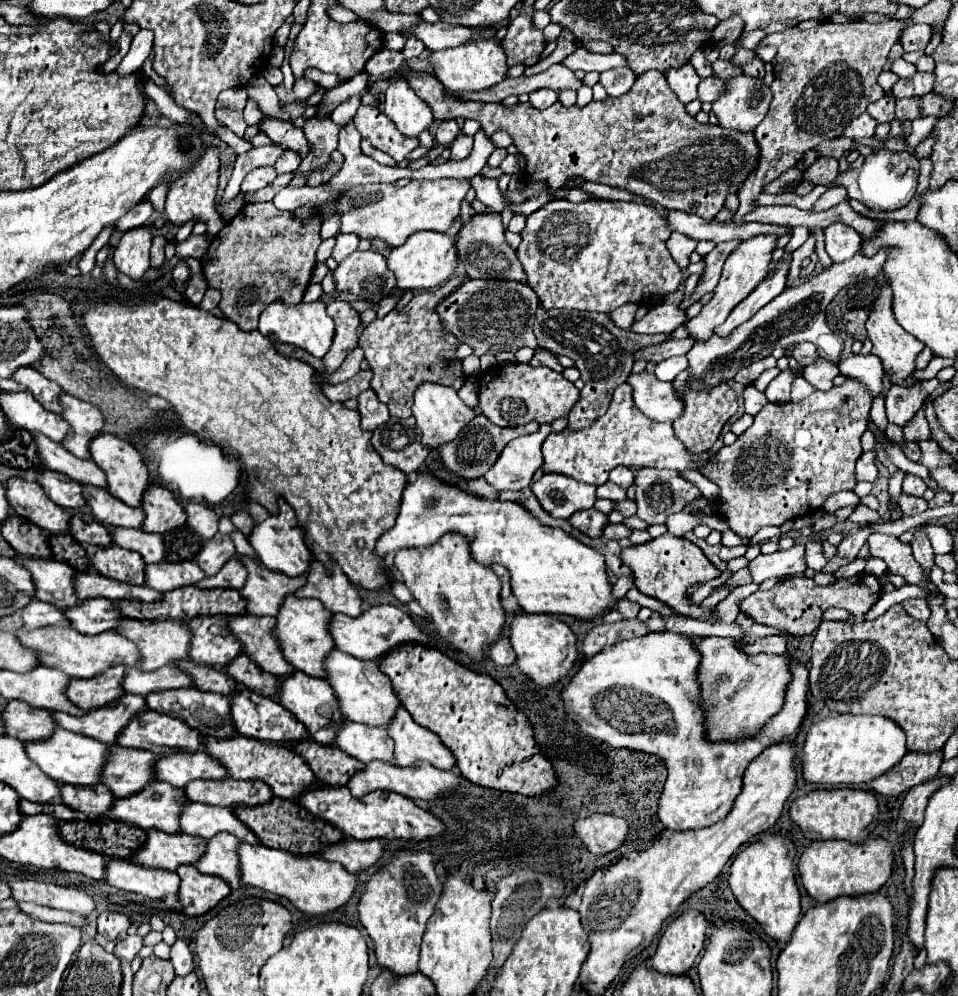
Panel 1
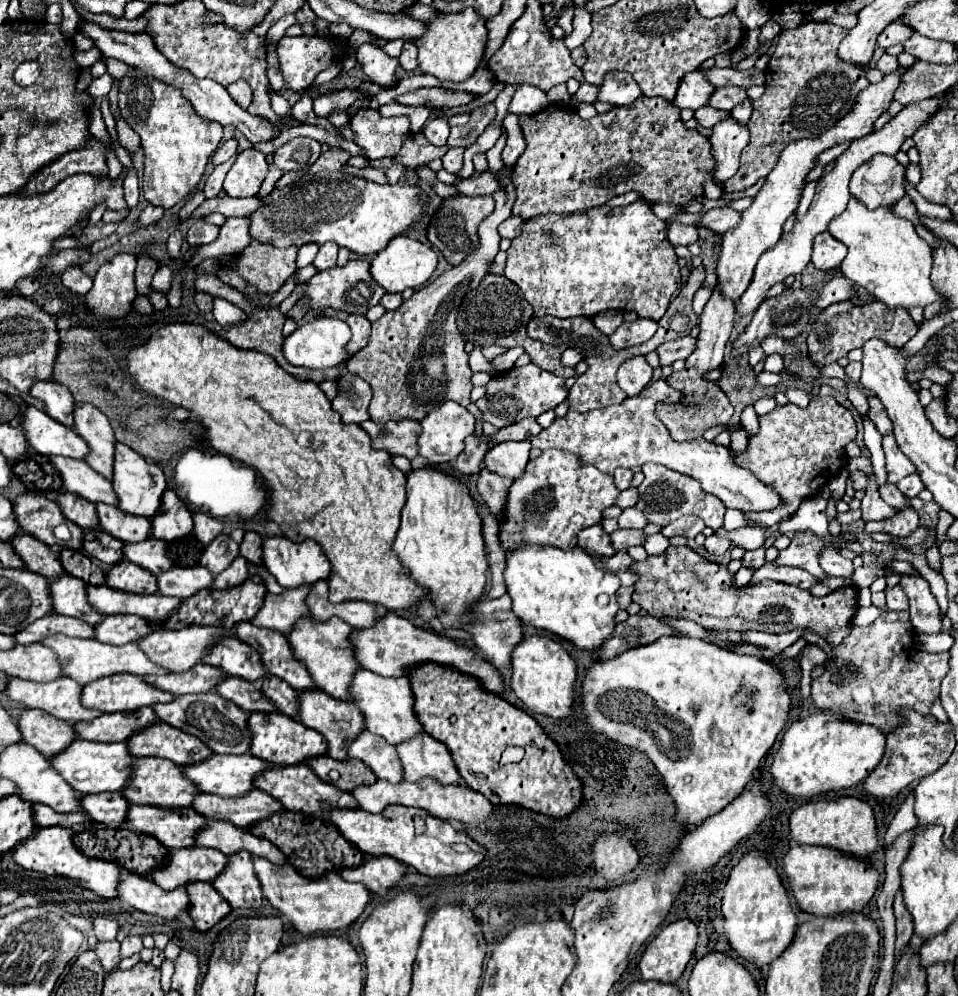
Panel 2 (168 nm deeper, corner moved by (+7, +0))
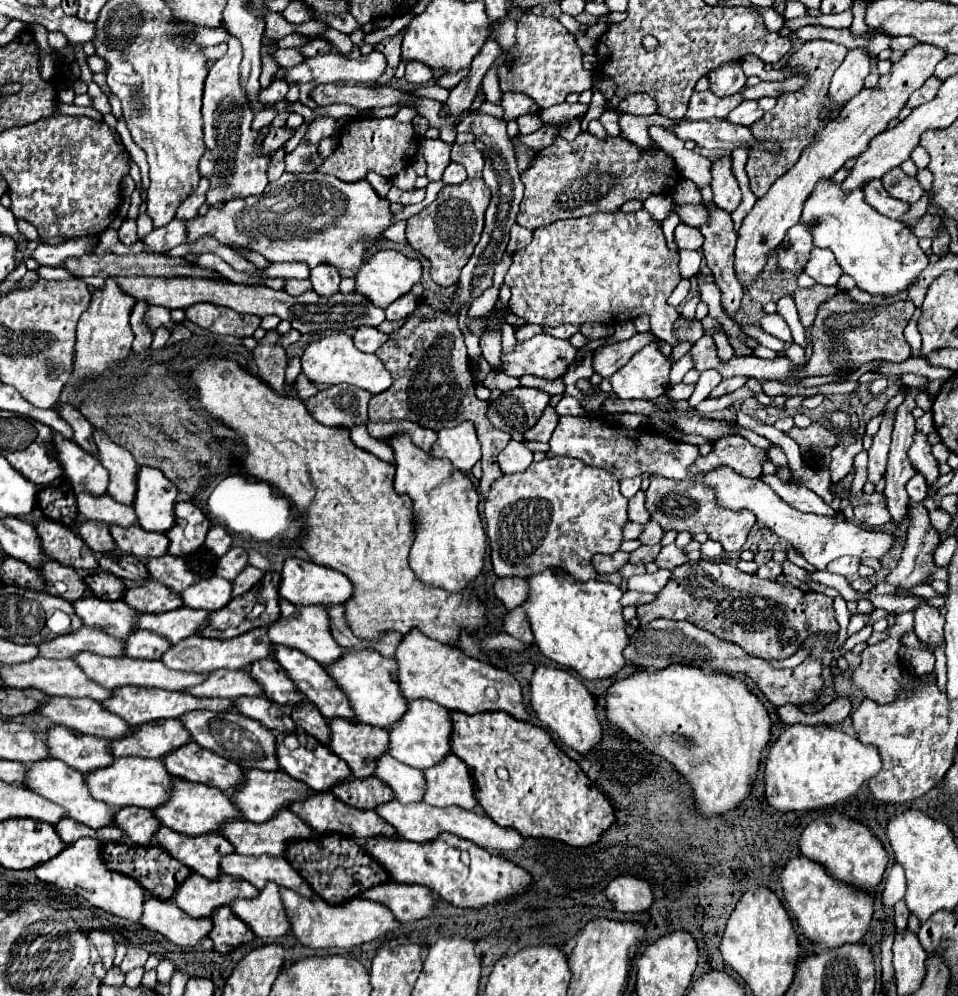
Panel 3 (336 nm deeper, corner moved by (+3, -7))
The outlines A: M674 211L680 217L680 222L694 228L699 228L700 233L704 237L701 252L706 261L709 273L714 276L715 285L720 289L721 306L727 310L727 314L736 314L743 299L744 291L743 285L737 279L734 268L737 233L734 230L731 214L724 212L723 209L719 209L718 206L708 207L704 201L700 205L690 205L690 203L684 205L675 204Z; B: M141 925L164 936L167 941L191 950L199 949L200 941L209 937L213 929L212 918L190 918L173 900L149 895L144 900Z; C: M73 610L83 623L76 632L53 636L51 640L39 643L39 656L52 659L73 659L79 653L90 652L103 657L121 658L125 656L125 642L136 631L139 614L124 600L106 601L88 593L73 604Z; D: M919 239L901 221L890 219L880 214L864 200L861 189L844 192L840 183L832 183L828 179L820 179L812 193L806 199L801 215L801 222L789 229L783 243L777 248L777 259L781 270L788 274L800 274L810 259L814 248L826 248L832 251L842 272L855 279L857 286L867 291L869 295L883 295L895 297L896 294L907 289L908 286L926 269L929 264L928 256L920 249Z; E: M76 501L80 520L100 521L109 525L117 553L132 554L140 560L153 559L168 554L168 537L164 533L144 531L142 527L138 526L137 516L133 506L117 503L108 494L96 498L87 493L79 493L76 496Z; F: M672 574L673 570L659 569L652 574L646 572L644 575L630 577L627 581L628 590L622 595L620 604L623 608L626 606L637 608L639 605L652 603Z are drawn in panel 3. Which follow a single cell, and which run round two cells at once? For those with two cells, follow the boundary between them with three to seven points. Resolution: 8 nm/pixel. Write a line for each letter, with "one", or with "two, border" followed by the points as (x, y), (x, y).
A: two, border (700, 205), (706, 209), (708, 217), (698, 227)
B: one
C: two, border (83, 626), (99, 628), (123, 641)
D: two, border (801, 222), (807, 223), (810, 226), (814, 247)
E: two, border (136, 525), (124, 527), (112, 524), (109, 526)
F: two, border (628, 590), (632, 589), (656, 594)

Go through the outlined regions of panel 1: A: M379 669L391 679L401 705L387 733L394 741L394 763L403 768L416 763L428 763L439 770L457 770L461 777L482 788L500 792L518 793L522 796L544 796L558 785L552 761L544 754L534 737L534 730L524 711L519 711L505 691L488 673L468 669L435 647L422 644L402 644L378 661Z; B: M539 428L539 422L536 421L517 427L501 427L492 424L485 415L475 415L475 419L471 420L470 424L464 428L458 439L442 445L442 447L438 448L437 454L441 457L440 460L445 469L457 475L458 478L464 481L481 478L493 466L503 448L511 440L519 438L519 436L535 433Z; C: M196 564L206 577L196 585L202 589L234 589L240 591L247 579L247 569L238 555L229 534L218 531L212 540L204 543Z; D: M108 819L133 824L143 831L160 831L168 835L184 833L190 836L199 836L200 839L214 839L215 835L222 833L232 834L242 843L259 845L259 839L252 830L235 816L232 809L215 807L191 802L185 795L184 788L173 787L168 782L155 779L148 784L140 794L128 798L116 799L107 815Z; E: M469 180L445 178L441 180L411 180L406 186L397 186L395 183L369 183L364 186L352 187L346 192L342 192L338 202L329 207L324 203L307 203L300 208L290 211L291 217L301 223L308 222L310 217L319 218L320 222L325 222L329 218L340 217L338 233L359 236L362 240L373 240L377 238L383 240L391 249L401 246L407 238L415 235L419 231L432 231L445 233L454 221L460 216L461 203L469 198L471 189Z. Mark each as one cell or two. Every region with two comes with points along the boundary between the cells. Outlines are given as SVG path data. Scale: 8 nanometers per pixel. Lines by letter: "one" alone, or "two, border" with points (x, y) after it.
A: two, border (402, 707), (419, 724), (428, 727), (452, 753), (455, 759), (455, 769)
B: one
C: two, border (236, 555), (214, 575), (206, 577)
D: two, border (189, 802), (182, 808), (179, 816), (182, 832)
E: one

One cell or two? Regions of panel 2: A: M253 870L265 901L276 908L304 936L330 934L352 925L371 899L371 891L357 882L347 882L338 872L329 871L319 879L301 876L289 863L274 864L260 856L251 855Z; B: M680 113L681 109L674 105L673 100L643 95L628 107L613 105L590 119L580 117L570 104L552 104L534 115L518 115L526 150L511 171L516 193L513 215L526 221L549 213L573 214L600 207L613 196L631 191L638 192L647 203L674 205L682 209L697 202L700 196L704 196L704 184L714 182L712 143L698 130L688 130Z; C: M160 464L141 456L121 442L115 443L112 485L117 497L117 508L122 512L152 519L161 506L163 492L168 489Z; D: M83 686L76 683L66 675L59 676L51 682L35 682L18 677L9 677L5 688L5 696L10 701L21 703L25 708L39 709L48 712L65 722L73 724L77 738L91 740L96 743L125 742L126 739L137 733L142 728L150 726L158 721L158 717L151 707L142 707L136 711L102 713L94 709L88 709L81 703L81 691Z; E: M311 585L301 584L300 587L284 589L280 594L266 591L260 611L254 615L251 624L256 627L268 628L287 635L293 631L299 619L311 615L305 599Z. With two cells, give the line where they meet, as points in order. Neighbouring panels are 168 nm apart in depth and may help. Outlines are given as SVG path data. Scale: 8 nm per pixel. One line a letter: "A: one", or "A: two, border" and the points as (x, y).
A: one
B: one
C: one
D: two, border (102, 714), (89, 720), (76, 721), (73, 725)
E: one

